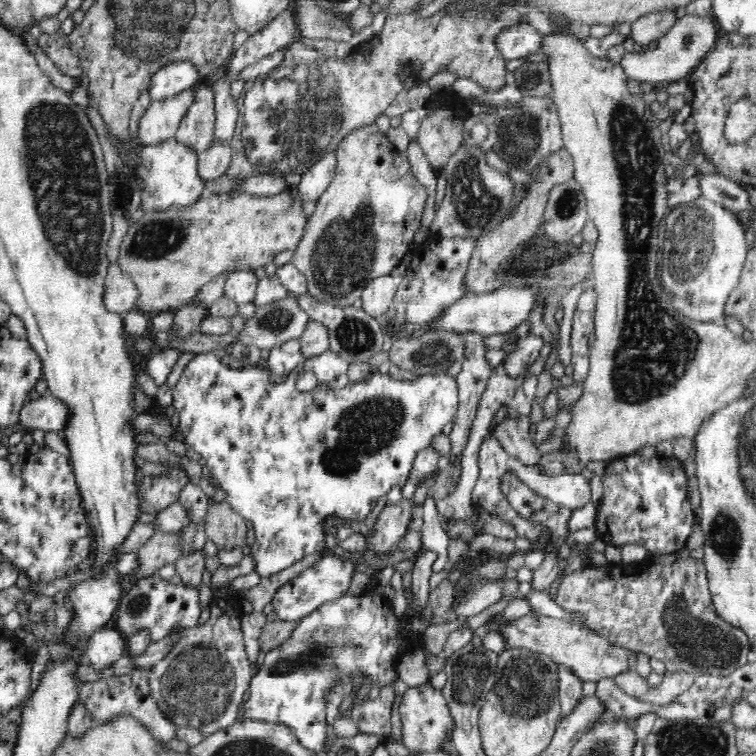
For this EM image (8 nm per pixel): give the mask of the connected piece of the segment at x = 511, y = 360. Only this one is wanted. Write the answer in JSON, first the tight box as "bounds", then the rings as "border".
{"bounds":[502,336,543,380],"border":[[[537,336],[517,337],[513,349],[506,354],[502,372],[512,380],[520,380],[538,359],[542,346],[543,341]]]}

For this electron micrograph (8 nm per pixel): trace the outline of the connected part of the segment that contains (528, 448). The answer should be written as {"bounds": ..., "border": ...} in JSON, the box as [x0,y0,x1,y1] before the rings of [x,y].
{"bounds":[497,414,544,466],"border":[[[520,414],[518,420],[506,418],[505,422],[497,429],[498,439],[502,446],[522,464],[536,466],[542,464],[544,454],[538,448],[538,443],[530,433],[528,415]]]}

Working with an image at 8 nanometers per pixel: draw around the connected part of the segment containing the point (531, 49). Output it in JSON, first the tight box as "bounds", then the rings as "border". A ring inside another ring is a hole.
{"bounds":[498,23,546,60],"border":[[[523,23],[506,28],[498,38],[498,47],[504,51],[506,59],[518,60],[518,58],[534,56],[535,52],[544,51],[544,44],[546,44],[544,38],[534,27]]]}

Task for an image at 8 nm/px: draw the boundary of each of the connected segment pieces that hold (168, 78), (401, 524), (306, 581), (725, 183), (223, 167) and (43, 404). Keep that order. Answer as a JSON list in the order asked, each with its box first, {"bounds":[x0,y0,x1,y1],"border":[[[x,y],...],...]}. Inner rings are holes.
[{"bounds":[147,62,199,101],"border":[[[174,62],[153,74],[147,84],[147,96],[152,101],[163,101],[199,81],[195,68],[189,62]]]},{"bounds":[367,499,412,554],"border":[[[402,499],[396,505],[390,504],[383,508],[377,523],[374,524],[376,534],[367,540],[369,548],[372,548],[376,554],[394,553],[390,550],[396,550],[395,542],[407,530],[412,516],[412,503]]]},{"bounds":[270,554,354,624],"border":[[[328,554],[285,584],[282,584],[274,592],[270,606],[272,606],[272,610],[279,621],[298,624],[303,616],[316,610],[322,603],[338,598],[348,589],[352,572],[354,572],[354,562],[352,560],[342,561],[342,559]]]},{"bounds":[696,175,751,212],"border":[[[697,175],[696,186],[700,190],[700,198],[716,202],[727,210],[738,212],[751,208],[746,186],[723,175]]]},{"bounds":[197,143,233,186],"border":[[[216,143],[207,152],[197,156],[198,179],[206,186],[213,181],[226,177],[233,158],[231,147]]]},{"bounds":[17,395,67,431],"border":[[[51,395],[41,396],[36,400],[28,400],[20,409],[17,424],[29,430],[42,431],[64,430],[67,412],[59,400]]]}]

